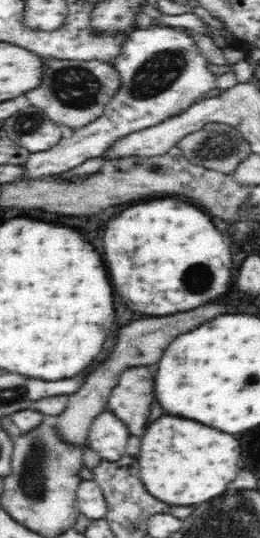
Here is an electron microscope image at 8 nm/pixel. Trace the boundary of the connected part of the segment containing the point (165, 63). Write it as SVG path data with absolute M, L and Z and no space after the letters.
M151 25L146 29L133 29L113 65L121 76L121 87L107 103L103 115L85 127L76 128L71 137L61 138L47 151L31 153L23 165L25 177L36 179L69 171L91 157L101 156L121 136L153 127L185 111L191 104L216 95L219 75L209 72L208 63L193 38L178 27Z

